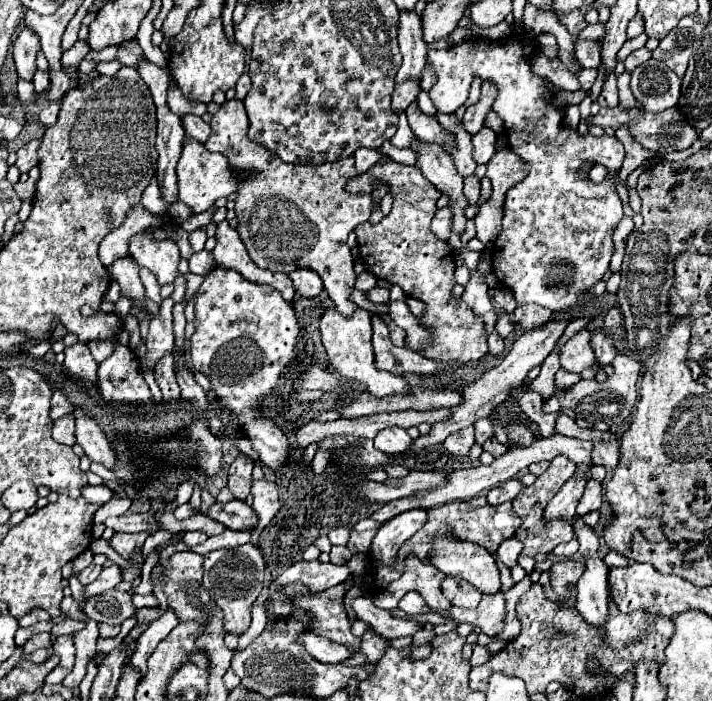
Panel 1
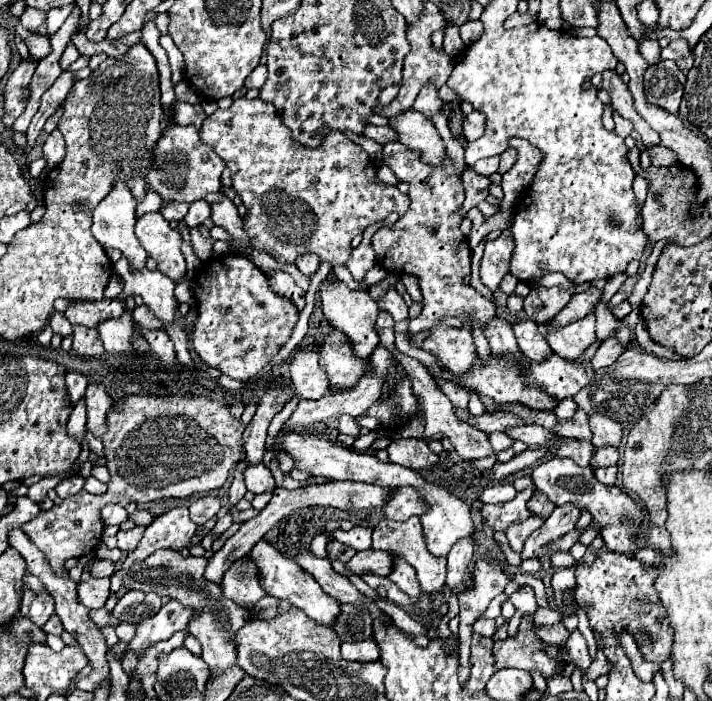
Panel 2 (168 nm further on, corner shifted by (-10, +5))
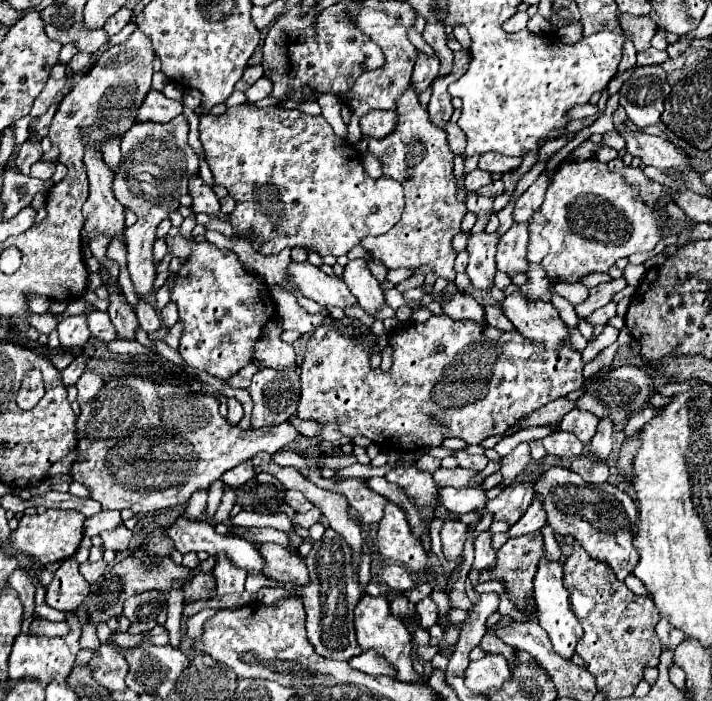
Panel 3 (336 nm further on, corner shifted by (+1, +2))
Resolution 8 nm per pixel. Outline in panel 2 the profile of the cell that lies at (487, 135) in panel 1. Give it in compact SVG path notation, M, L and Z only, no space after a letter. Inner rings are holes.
M495 155L495 157L485 157L485 159L477 161L477 163L473 165L473 169L475 169L479 175L489 177L491 173L497 171L497 165L499 165L499 155Z

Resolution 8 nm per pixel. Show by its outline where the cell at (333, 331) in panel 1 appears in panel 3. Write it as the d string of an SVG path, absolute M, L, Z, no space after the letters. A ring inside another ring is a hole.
M290 262L286 268L286 274L288 274L288 280L284 284L278 284L286 292L292 292L292 288L296 288L298 294L326 308L334 308L334 306L348 308L358 304L356 296L352 296L352 292L348 290L342 278L328 276L320 268L312 266L310 262L304 262L304 264Z

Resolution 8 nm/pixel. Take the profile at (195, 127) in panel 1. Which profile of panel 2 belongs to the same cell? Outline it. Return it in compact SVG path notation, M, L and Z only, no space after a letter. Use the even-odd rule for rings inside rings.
M175 103L173 105L175 109L175 115L173 115L173 121L179 123L179 125L195 125L197 129L201 129L203 121L205 121L205 113L201 109L201 105L191 105L191 103Z

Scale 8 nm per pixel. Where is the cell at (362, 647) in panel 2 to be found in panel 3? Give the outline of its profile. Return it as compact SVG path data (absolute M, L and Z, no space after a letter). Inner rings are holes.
M368 650L368 652L362 652L360 656L352 658L348 662L352 668L364 672L364 674L370 674L370 676L388 676L388 678L396 678L396 668L392 668L392 664L388 664L382 656L378 656L376 652Z

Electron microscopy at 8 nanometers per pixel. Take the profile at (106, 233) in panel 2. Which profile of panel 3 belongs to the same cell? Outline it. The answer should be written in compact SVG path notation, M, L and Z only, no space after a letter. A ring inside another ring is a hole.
M86 148L84 166L88 172L90 194L84 202L82 214L86 218L88 238L106 234L110 238L122 236L124 232L124 208L112 194L114 172L104 164L102 154L96 148Z

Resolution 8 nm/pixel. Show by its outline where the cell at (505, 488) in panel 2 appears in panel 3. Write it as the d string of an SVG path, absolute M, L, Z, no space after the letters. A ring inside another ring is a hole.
M440 488L438 498L446 510L458 514L482 510L486 504L486 492L482 488Z

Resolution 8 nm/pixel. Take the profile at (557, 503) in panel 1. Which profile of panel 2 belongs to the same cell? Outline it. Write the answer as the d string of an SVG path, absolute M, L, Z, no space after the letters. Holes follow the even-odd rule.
M559 505L555 507L555 511L549 515L549 519L537 529L531 533L531 537L525 541L525 547L521 551L521 557L523 559L531 559L537 555L537 551L547 545L549 541L555 541L559 537L563 537L567 531L575 529L579 521L579 509L577 505Z

